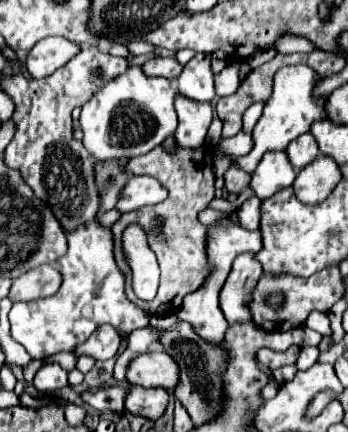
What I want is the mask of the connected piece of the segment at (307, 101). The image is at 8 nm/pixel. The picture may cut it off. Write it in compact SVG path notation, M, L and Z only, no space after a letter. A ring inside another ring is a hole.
M298 64L298 66L280 68L276 72L276 76L274 76L272 98L270 98L270 102L266 102L264 112L262 112L260 120L256 122L256 126L254 126L254 132L252 132L254 146L252 146L252 150L248 154L244 154L244 156L222 156L222 158L216 158L214 160L216 176L222 176L230 166L238 166L240 170L252 174L256 170L258 162L262 160L262 156L268 150L284 150L290 144L290 140L298 138L300 134L306 134L310 130L312 122L326 118L324 98L320 98L320 100L312 98L314 82L316 82L316 74L312 72L310 66Z

